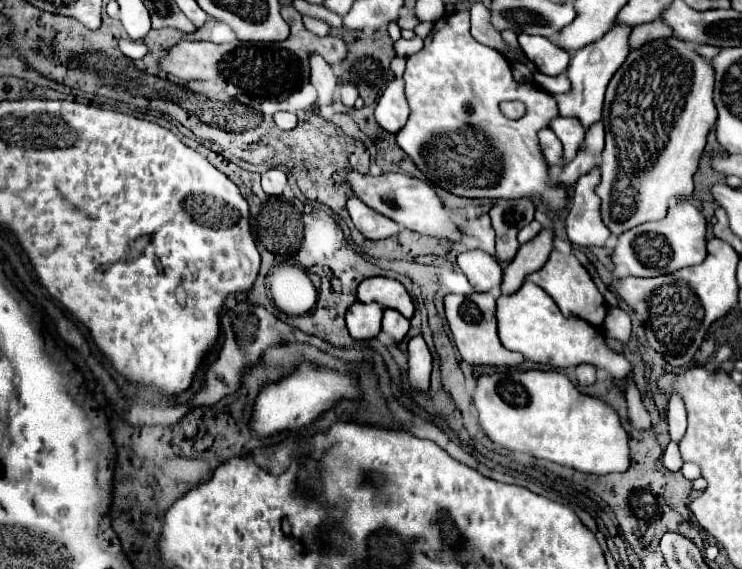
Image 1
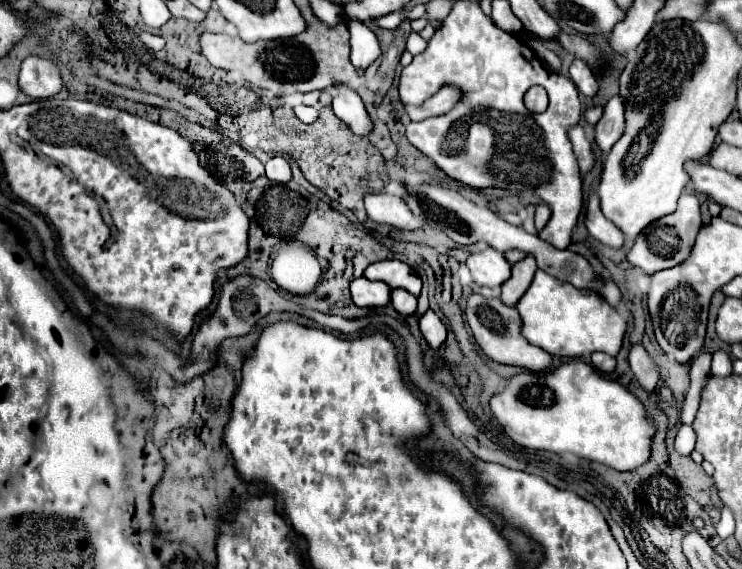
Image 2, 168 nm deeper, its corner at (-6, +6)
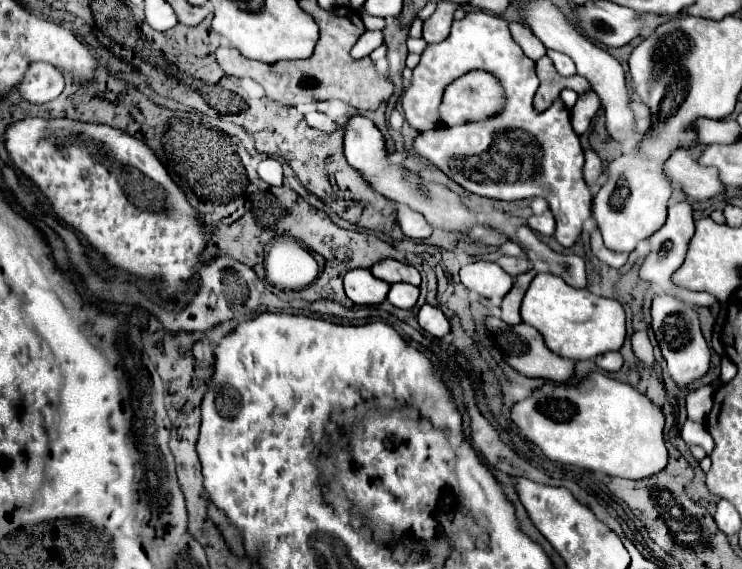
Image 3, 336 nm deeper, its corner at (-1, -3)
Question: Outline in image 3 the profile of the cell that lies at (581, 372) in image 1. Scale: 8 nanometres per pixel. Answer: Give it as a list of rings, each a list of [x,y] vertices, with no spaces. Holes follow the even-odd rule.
[[[606,352],[606,354],[600,354],[596,358],[596,364],[606,372],[618,372],[624,364],[624,358],[620,352]]]

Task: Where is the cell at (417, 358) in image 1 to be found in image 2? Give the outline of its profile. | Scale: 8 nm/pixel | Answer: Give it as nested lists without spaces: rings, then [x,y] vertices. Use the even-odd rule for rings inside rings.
[[[429,309],[421,319],[419,319],[419,327],[421,327],[421,335],[427,341],[427,345],[431,349],[439,349],[445,343],[447,337],[447,329],[441,323],[441,319]]]

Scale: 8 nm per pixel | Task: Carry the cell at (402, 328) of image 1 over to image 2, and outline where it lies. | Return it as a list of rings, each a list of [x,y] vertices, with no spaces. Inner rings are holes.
[[[393,289],[391,305],[395,307],[395,311],[399,315],[405,315],[405,317],[409,317],[409,315],[413,315],[417,311],[417,299],[411,293],[403,291],[403,289]]]

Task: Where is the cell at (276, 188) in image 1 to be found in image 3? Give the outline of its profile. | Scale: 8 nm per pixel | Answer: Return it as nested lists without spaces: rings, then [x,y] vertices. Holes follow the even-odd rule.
[[[264,158],[258,164],[258,174],[272,186],[282,186],[282,164],[276,158]]]

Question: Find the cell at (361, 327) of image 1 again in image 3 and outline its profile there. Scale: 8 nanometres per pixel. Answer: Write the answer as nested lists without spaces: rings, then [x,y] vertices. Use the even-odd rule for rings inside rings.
[[[358,268],[358,270],[346,272],[344,290],[346,290],[346,296],[354,304],[372,306],[372,304],[380,304],[386,300],[390,284],[382,282],[380,278],[374,278],[368,268]]]

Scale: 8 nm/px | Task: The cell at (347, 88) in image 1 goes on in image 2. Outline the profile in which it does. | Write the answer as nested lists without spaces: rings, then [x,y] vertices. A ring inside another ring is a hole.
[[[349,21],[349,33],[351,33],[351,63],[355,65],[355,69],[365,71],[381,55],[379,41],[375,33],[359,21]]]

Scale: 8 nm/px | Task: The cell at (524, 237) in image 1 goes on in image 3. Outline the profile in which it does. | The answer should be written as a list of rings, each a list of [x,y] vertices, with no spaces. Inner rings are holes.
[[[546,210],[544,214],[538,214],[538,216],[530,216],[528,218],[528,226],[542,234],[542,236],[552,236],[554,234],[554,228],[556,228],[556,222],[554,222],[554,216],[550,214],[550,210]]]

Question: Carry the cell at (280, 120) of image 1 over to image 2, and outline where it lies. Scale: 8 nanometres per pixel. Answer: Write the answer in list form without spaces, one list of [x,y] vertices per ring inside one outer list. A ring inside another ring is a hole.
[[[297,105],[297,107],[293,107],[293,113],[295,113],[297,119],[303,121],[303,123],[313,123],[313,121],[317,119],[317,109],[307,107],[307,105]]]

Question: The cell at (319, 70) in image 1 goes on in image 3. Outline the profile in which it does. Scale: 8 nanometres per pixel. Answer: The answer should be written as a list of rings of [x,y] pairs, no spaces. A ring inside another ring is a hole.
[[[352,116],[350,122],[346,124],[346,136],[344,136],[344,154],[348,164],[362,174],[362,178],[370,184],[370,188],[384,198],[392,200],[398,204],[406,204],[408,208],[422,212],[422,216],[428,220],[430,226],[444,228],[450,232],[470,232],[472,228],[478,226],[478,220],[474,212],[470,212],[460,196],[452,192],[448,186],[438,184],[438,182],[424,182],[418,174],[406,170],[404,166],[390,166],[388,164],[388,152],[386,152],[386,140],[382,132],[374,126],[372,120],[362,118],[362,116]]]

